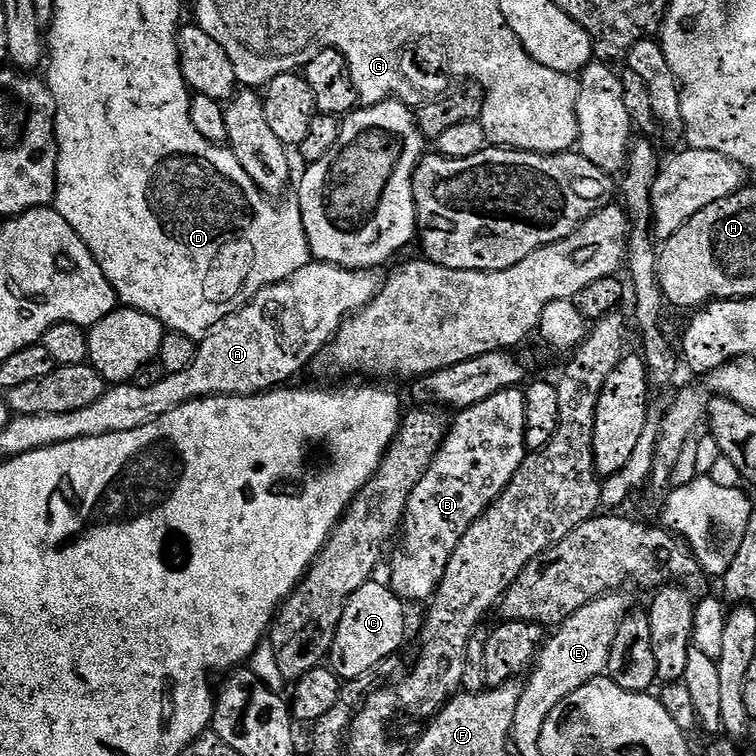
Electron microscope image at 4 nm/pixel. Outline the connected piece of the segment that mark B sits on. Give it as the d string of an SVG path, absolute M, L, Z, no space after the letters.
M507 388L486 398L486 402L478 402L478 406L461 408L455 413L444 445L438 450L434 462L426 470L422 482L414 486L408 499L408 508L404 511L402 523L404 549L392 560L392 580L390 579L392 591L401 600L431 601L432 593L440 585L442 574L446 574L450 554L454 554L454 550L458 550L458 542L462 542L462 534L466 534L466 530L470 530L475 520L480 519L480 515L499 498L502 490L506 490L510 478L514 478L518 466L522 466L526 455L525 426L524 394L520 388Z

